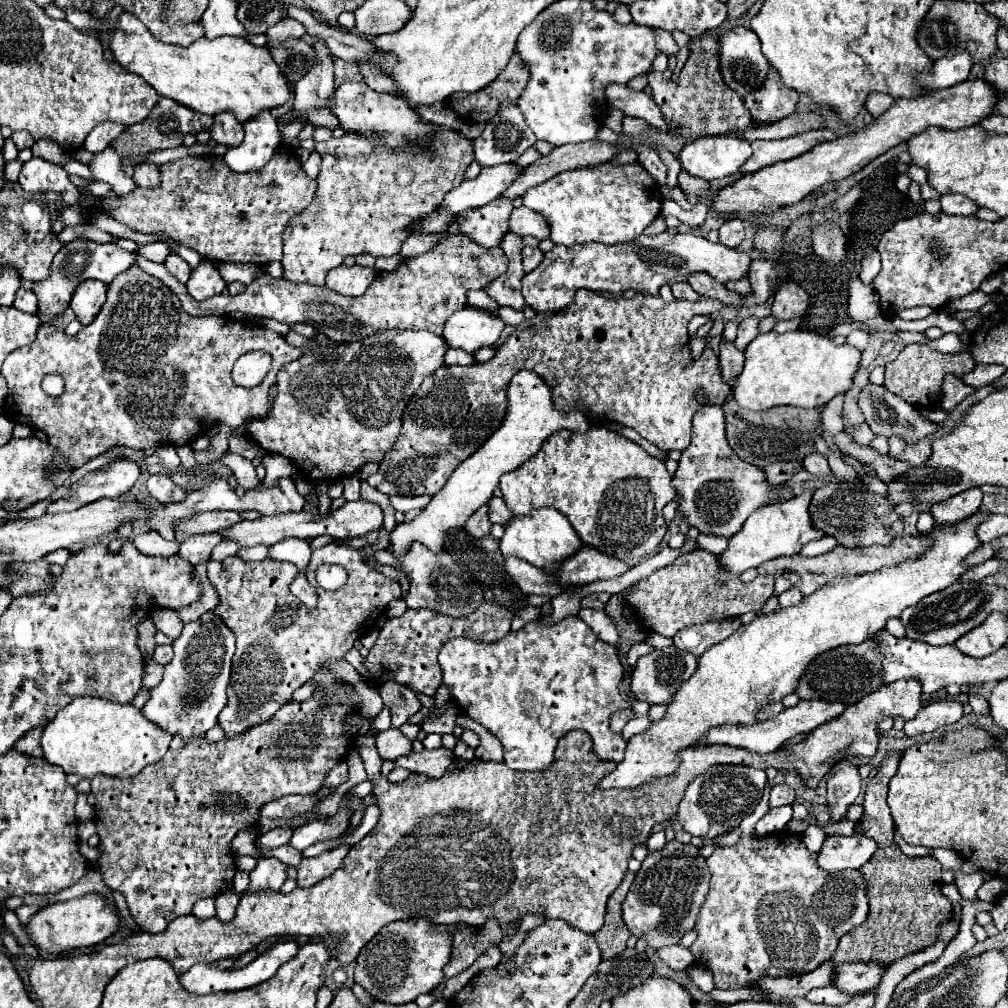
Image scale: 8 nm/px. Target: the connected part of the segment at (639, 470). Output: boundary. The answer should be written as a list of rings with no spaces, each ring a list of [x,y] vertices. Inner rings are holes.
[[[590,427],[586,433],[562,429],[550,435],[540,451],[522,463],[520,469],[500,477],[500,489],[514,515],[526,515],[538,507],[556,507],[568,517],[584,545],[616,555],[628,563],[636,563],[660,547],[664,535],[668,533],[662,509],[676,497],[672,475],[668,473],[664,461],[650,457],[640,445],[606,427]]]

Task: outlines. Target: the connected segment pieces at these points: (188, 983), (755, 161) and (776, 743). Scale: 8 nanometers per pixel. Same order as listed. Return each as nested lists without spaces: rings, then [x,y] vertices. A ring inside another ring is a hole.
[[[294,941],[276,943],[276,945],[268,947],[260,957],[256,957],[254,961],[250,961],[246,967],[240,967],[240,969],[218,969],[212,963],[196,963],[194,967],[190,967],[186,973],[180,975],[180,983],[184,985],[184,989],[188,989],[196,995],[248,989],[248,987],[254,987],[254,985],[260,985],[260,983],[268,981],[280,969],[282,963],[286,963],[288,959],[292,959],[296,955],[296,951],[298,951],[298,943],[294,943]]]
[[[818,129],[818,131],[806,131],[788,139],[780,141],[754,141],[754,155],[744,163],[744,173],[760,171],[766,165],[774,165],[778,161],[794,159],[812,147],[836,139],[832,129]]]
[[[800,701],[798,705],[780,711],[780,715],[774,715],[774,719],[766,719],[766,721],[756,721],[756,723],[752,723],[752,727],[732,727],[730,723],[728,723],[728,727],[716,727],[716,729],[708,731],[708,735],[704,735],[704,739],[700,739],[700,743],[696,743],[694,747],[704,747],[704,745],[722,743],[722,745],[732,745],[732,747],[744,747],[744,749],[756,751],[756,753],[772,753],[772,751],[780,749],[780,747],[784,745],[784,741],[796,737],[798,733],[810,733],[810,731],[816,729],[818,725],[836,719],[838,715],[842,715],[844,709],[846,709],[844,703]]]

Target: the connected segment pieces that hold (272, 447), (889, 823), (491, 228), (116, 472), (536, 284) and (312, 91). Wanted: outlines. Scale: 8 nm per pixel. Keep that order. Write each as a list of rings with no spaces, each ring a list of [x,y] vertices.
[[[388,329],[354,343],[332,343],[324,333],[318,333],[300,359],[286,363],[278,371],[278,395],[272,401],[272,409],[264,419],[252,419],[248,423],[248,435],[262,449],[298,461],[304,475],[314,479],[348,477],[364,463],[380,461],[394,445],[402,427],[404,407],[424,377],[444,365],[446,351],[448,347],[444,347],[440,335],[414,329]]]
[[[890,751],[874,777],[870,777],[866,787],[864,817],[860,825],[864,835],[872,837],[878,843],[878,851],[872,859],[860,869],[862,877],[868,881],[868,903],[870,913],[864,925],[846,933],[836,949],[832,961],[880,961],[884,965],[894,963],[896,959],[920,951],[932,945],[938,937],[938,923],[946,921],[952,915],[952,903],[940,893],[942,887],[942,865],[934,857],[908,857],[900,851],[894,841],[894,821],[886,805],[888,781],[898,769],[900,751]]]
[[[498,197],[484,207],[462,211],[456,219],[460,231],[484,247],[498,247],[500,239],[508,231],[508,219],[514,205],[512,201]]]
[[[130,459],[110,461],[106,467],[86,473],[80,481],[76,481],[62,499],[48,505],[46,513],[74,511],[82,505],[88,505],[104,497],[114,499],[116,495],[124,495],[136,483],[138,475],[140,467],[136,461]]]
[[[664,231],[654,237],[640,235],[638,239],[616,245],[554,245],[554,249],[544,255],[542,263],[534,271],[524,275],[522,295],[526,299],[526,305],[536,311],[560,311],[572,303],[574,293],[582,287],[616,295],[626,289],[634,289],[644,295],[656,295],[664,283],[684,279],[696,271],[710,273],[720,283],[726,283],[730,279],[740,279],[748,275],[748,269],[750,257],[746,253],[738,253],[720,243],[710,243],[700,235],[670,235],[668,231]]]
[[[322,39],[314,41],[316,51],[316,67],[294,85],[294,109],[300,115],[308,115],[308,121],[318,127],[334,129],[338,119],[328,111],[326,99],[332,97],[334,91],[334,63],[332,53]]]

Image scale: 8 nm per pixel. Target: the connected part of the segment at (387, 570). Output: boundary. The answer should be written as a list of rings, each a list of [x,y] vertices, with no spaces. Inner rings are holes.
[[[376,561],[376,570],[380,571],[380,573],[385,575],[386,577],[389,577],[392,579],[397,579],[400,582],[401,589],[402,589],[402,595],[400,598],[405,599],[405,597],[409,591],[409,581],[408,581],[406,575],[398,569],[391,568],[388,565],[381,565],[377,561]]]

